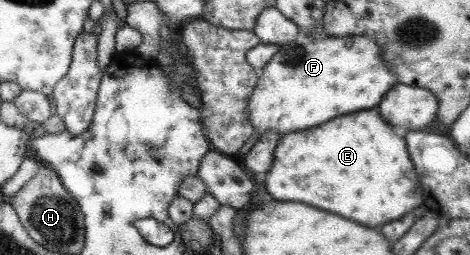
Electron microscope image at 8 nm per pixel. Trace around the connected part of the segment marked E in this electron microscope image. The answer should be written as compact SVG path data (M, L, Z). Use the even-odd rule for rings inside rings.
M368 109L360 113L350 113L325 121L316 129L304 129L302 133L288 133L280 136L273 149L270 169L263 177L263 187L276 201L298 201L336 213L344 219L352 219L366 227L376 227L400 219L406 211L419 208L422 204L422 191L418 177L414 173L412 161L408 159L404 139L394 135L390 125L378 115L378 109Z

